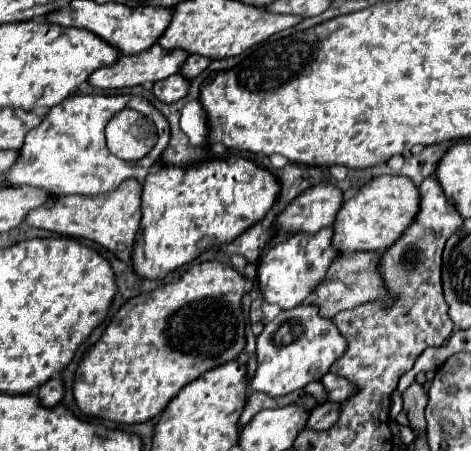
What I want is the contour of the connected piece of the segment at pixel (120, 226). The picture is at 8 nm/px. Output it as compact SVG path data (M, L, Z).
M134 178L124 180L118 190L100 194L100 196L52 196L46 204L32 210L26 218L30 226L44 228L50 232L60 232L76 238L88 238L96 244L112 250L120 260L132 260L134 238L140 228L140 202L142 202L142 184Z

